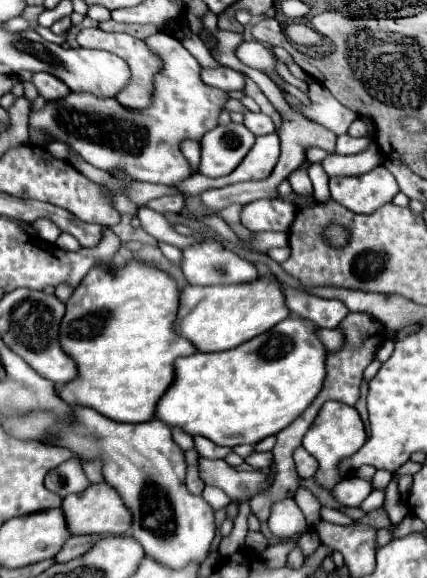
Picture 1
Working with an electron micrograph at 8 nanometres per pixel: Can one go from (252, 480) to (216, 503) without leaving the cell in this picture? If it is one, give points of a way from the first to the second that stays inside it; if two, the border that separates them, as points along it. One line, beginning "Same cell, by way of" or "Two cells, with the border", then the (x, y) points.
Two cells, with the border (205, 486), (211, 485), (219, 487), (220, 489), (222, 489), (222, 491), (226, 492), (226, 495), (228, 495), (231, 501)

